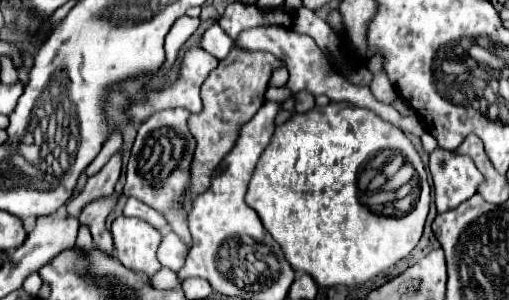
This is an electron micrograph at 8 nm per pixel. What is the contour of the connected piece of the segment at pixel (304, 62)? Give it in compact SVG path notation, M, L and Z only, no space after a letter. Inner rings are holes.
M271 26L271 28L249 28L245 32L241 32L239 36L239 44L243 48L249 48L249 50L267 50L267 52L273 52L279 60L285 62L287 70L289 70L289 82L287 86L293 90L293 92L301 92L301 90L313 90L313 94L325 94L329 96L333 102L341 102L341 100L347 100L355 106L363 106L363 108L369 108L373 112L377 112L383 120L395 124L397 128L401 128L403 132L409 132L409 134L415 134L415 136L421 136L427 128L421 120L421 116L417 112L411 112L409 116L401 116L393 106L389 104L383 104L379 102L369 88L359 88L357 84L351 84L345 76L341 76L339 72L335 72L325 54L321 52L321 48L315 44L315 40L311 36L305 36L305 34L297 34L295 30L285 30L285 28L277 28L277 26Z

